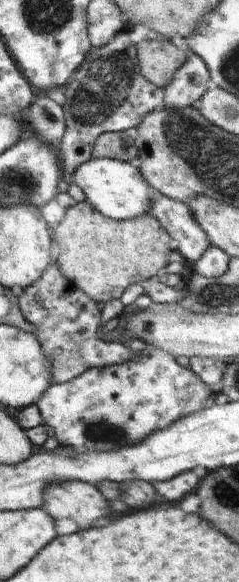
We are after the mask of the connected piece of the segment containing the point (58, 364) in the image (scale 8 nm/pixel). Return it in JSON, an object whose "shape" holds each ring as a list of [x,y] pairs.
{"shape":[[[56,257],[40,280],[16,295],[24,319],[36,327],[32,332],[34,337],[38,338],[53,360],[54,384],[72,381],[90,367],[120,365],[134,359],[136,350],[132,347],[126,347],[122,342],[105,342],[96,338],[96,330],[102,325],[102,311],[92,297],[72,289],[68,279],[62,275]]]}

